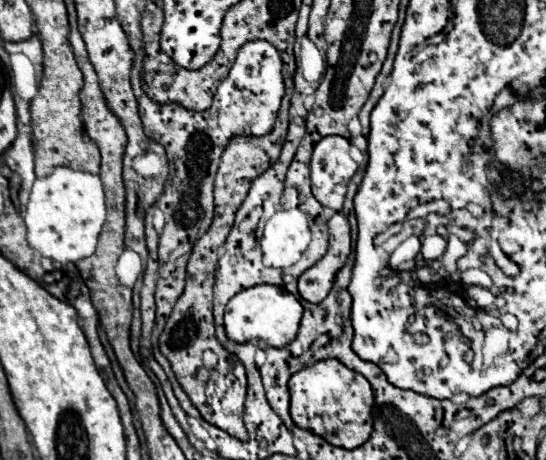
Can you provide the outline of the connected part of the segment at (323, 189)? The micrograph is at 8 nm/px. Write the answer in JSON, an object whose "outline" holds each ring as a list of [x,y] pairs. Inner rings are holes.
{"outline":[[[338,135],[324,137],[312,155],[312,193],[314,197],[334,211],[342,209],[348,179],[356,173],[358,165],[350,159],[350,141]]]}

